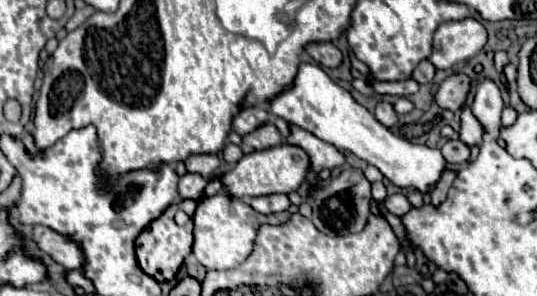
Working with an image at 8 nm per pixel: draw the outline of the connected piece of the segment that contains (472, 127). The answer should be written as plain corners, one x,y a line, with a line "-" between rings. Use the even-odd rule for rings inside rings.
472,83
468,99
466,99
466,103
462,107
462,113
460,113
460,141
466,143
470,149
476,147
476,145
480,147
482,139
484,139
484,133
486,133
482,123
470,111
470,105
474,101
474,91
476,91
476,83

